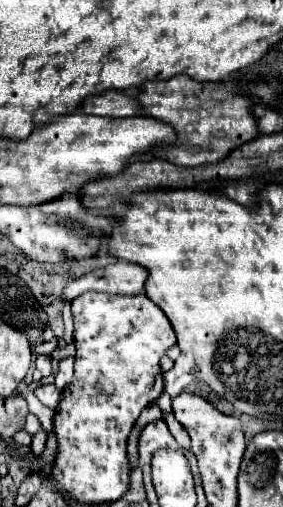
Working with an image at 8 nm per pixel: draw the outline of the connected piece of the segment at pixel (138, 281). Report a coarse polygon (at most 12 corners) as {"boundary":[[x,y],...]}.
{"boundary":[[121,259],[71,281],[63,299],[87,291],[139,295],[145,267]]}

